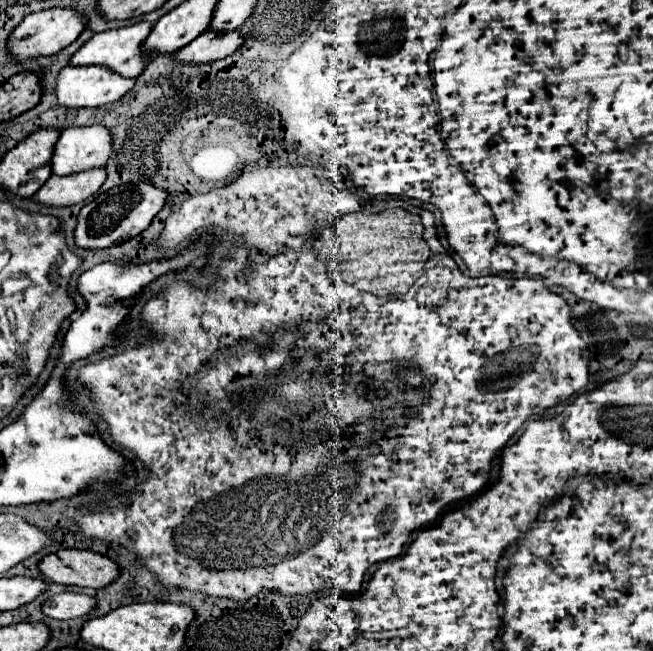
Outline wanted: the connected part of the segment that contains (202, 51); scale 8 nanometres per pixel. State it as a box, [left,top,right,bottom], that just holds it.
[176,30,244,62]

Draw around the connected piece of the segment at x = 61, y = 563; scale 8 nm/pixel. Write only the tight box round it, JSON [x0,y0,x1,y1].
[40,550,120,588]

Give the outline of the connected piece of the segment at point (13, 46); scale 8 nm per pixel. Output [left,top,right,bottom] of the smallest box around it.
[8,8,88,60]

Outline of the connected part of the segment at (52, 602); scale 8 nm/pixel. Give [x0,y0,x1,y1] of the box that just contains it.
[42,592,96,620]

